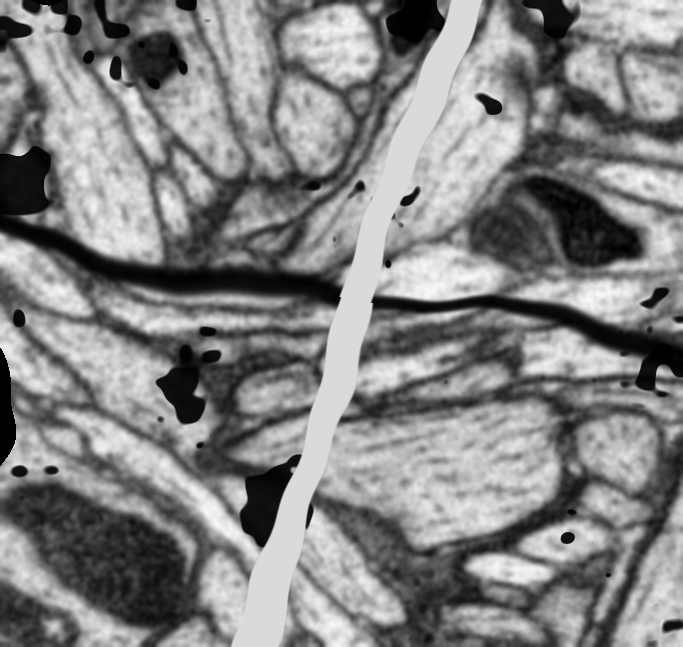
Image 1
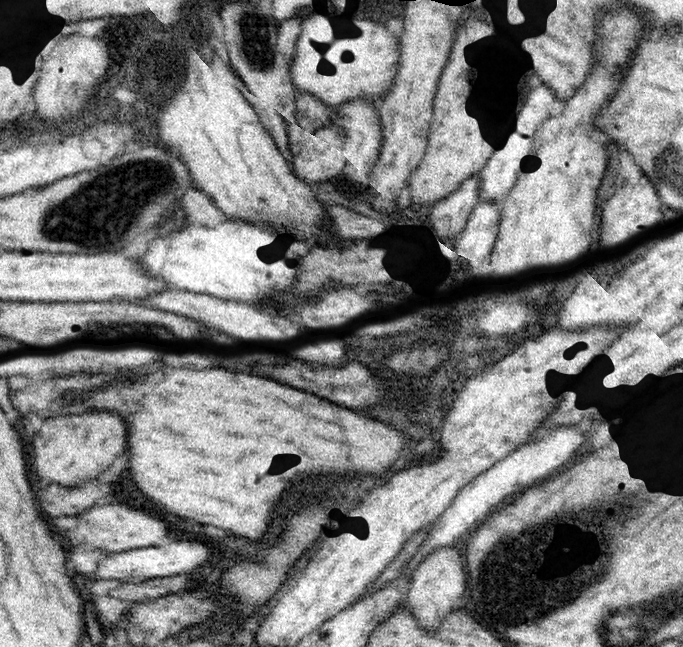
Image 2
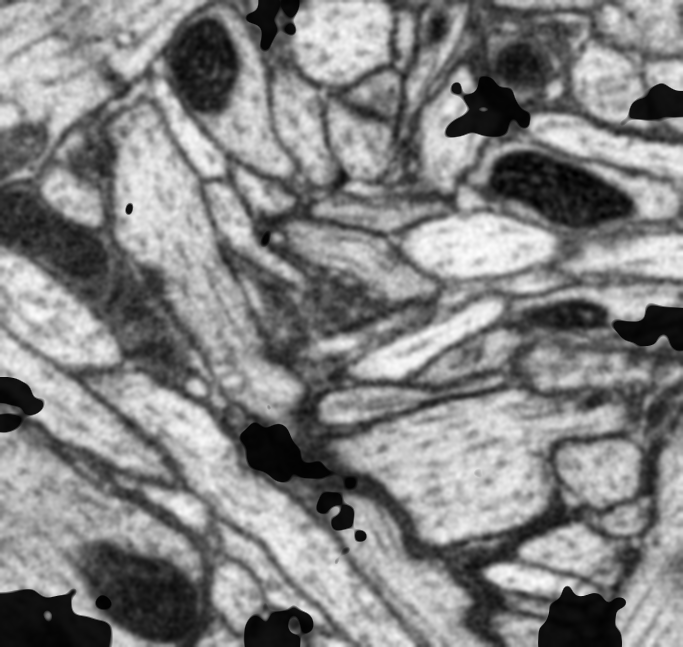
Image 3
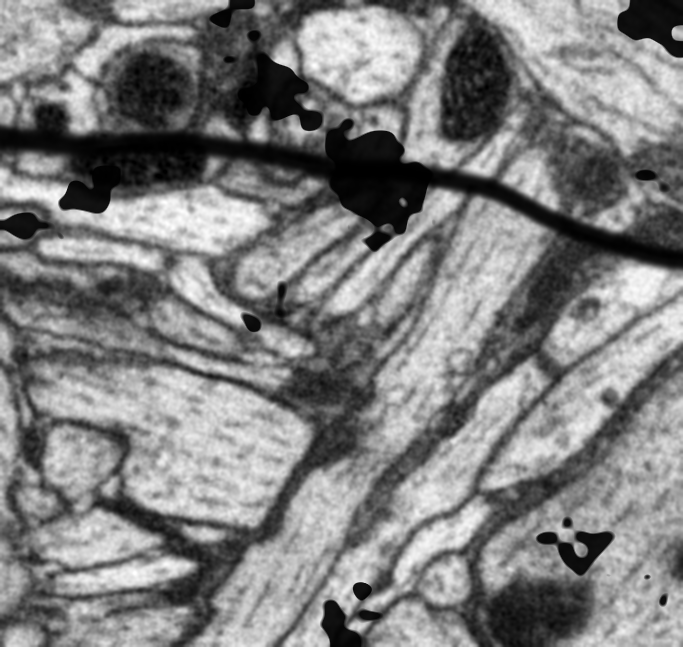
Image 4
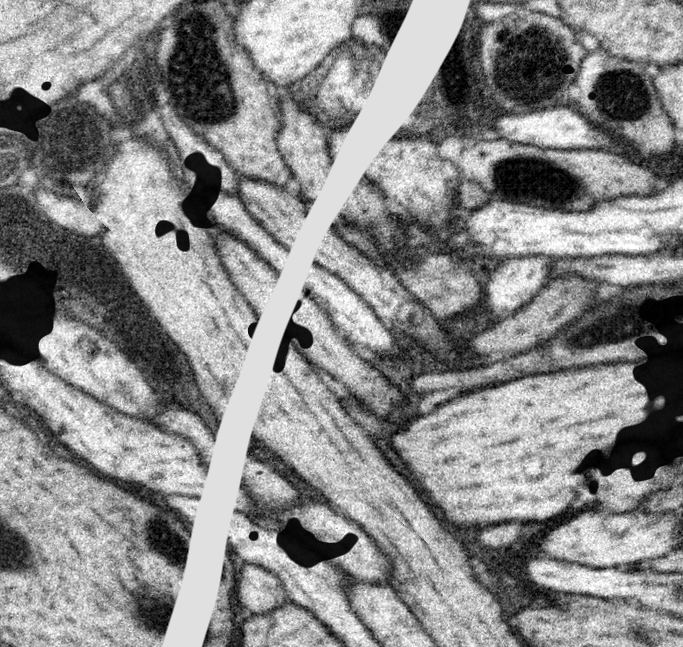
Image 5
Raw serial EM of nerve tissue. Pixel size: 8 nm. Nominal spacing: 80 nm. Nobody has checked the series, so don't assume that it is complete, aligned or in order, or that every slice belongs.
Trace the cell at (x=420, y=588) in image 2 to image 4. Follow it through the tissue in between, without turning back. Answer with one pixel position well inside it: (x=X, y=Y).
(x=444, y=583)

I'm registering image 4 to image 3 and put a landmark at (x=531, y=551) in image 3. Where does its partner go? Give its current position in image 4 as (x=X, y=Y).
(x=158, y=541)

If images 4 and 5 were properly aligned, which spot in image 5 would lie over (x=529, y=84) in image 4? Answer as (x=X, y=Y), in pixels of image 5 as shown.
(x=139, y=56)

